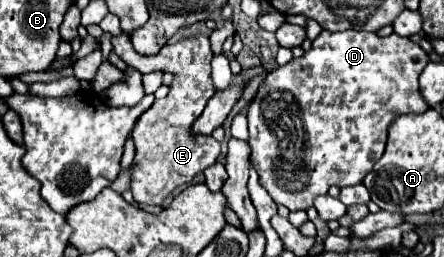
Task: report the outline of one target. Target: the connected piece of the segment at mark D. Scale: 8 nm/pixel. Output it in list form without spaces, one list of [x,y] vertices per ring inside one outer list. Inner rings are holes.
[[[322,31],[314,41],[312,41],[312,49],[306,51],[302,57],[294,57],[288,65],[284,67],[278,67],[274,71],[270,71],[256,97],[252,99],[250,107],[248,107],[248,131],[250,131],[250,149],[252,149],[252,155],[250,155],[250,161],[254,165],[254,169],[258,171],[260,175],[260,185],[268,191],[268,195],[274,199],[274,203],[278,205],[284,205],[288,207],[290,211],[298,211],[298,209],[308,209],[312,207],[314,199],[318,195],[326,195],[328,189],[332,185],[336,187],[350,187],[350,185],[358,185],[362,183],[362,179],[366,177],[366,173],[372,171],[374,163],[382,157],[384,153],[384,147],[386,147],[386,133],[388,133],[388,127],[390,123],[398,117],[398,115],[404,115],[404,113],[424,113],[428,111],[428,103],[424,101],[424,97],[420,95],[418,91],[418,75],[424,71],[426,63],[428,63],[428,55],[416,45],[412,43],[408,37],[400,37],[396,33],[388,35],[388,37],[378,37],[376,33],[364,33],[364,31],[338,31],[338,33],[328,33],[328,31]]]

